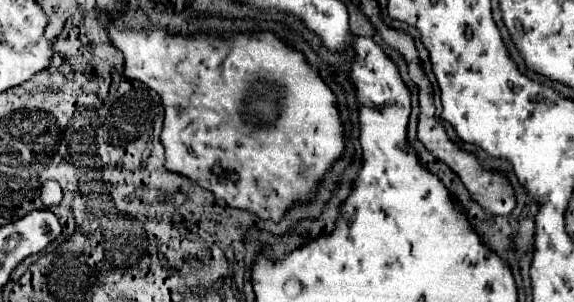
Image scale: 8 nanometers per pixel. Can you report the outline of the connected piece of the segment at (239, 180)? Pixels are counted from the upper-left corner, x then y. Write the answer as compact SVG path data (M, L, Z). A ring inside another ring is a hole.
M113 22L107 26L111 44L123 52L125 58L125 78L139 80L161 96L165 108L165 120L161 130L161 144L165 148L165 168L169 172L181 174L203 190L215 194L231 208L247 210L257 214L261 220L279 222L285 212L297 202L309 202L317 184L323 182L331 166L343 156L343 124L337 110L337 98L331 88L323 82L319 72L307 64L305 54L285 44L273 32L253 32L235 34L231 38L219 40L211 34L167 34L167 30L155 26L147 30L119 30ZM255 82L277 84L285 90L285 100L281 106L281 116L269 128L255 126L249 128L239 108L245 104L247 86Z

